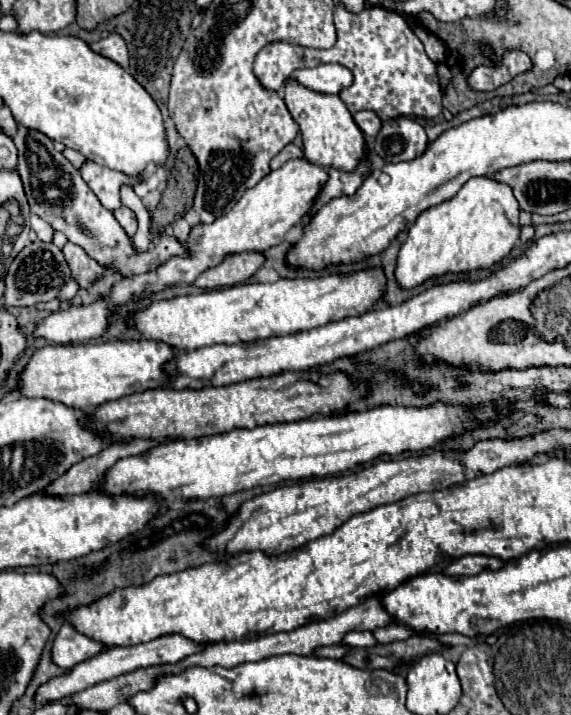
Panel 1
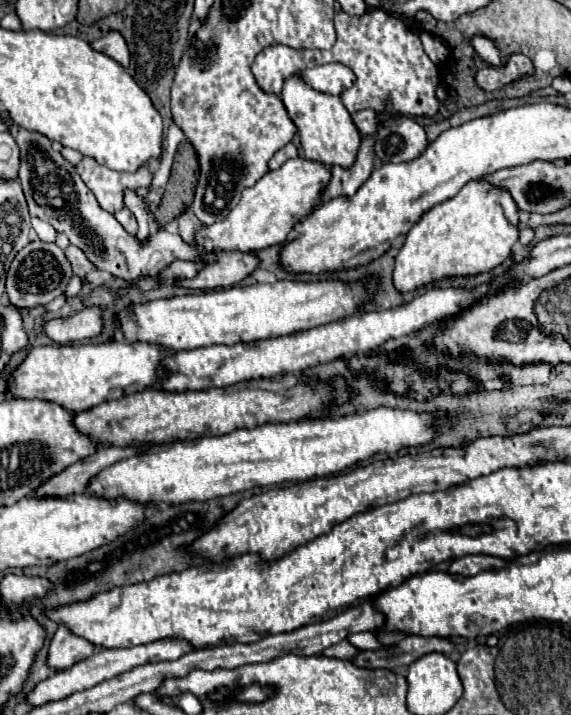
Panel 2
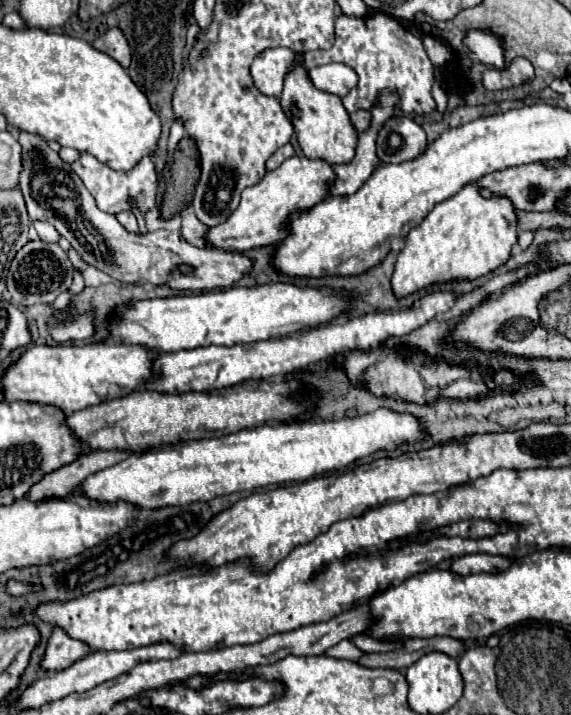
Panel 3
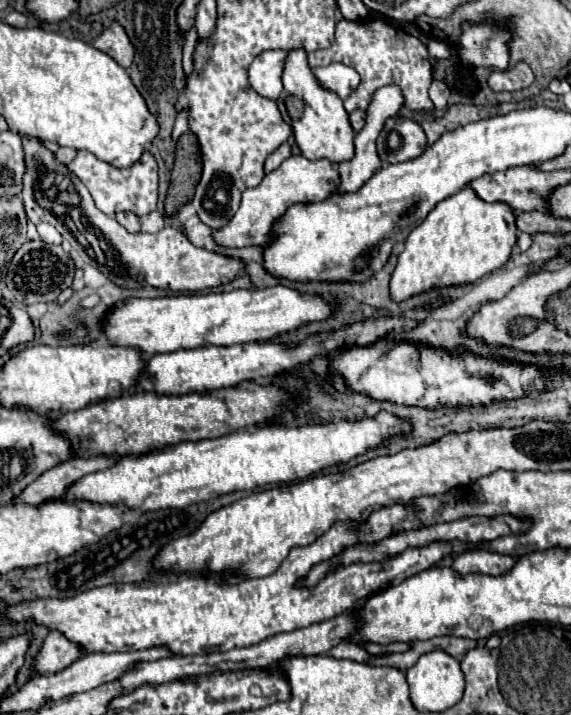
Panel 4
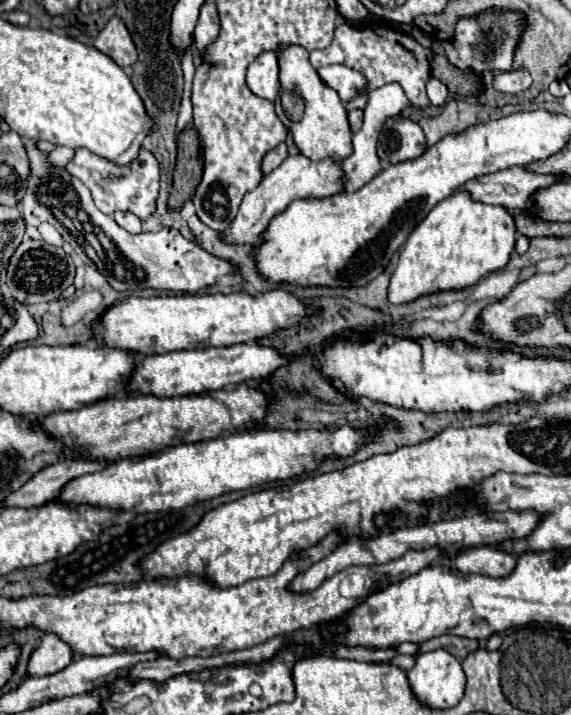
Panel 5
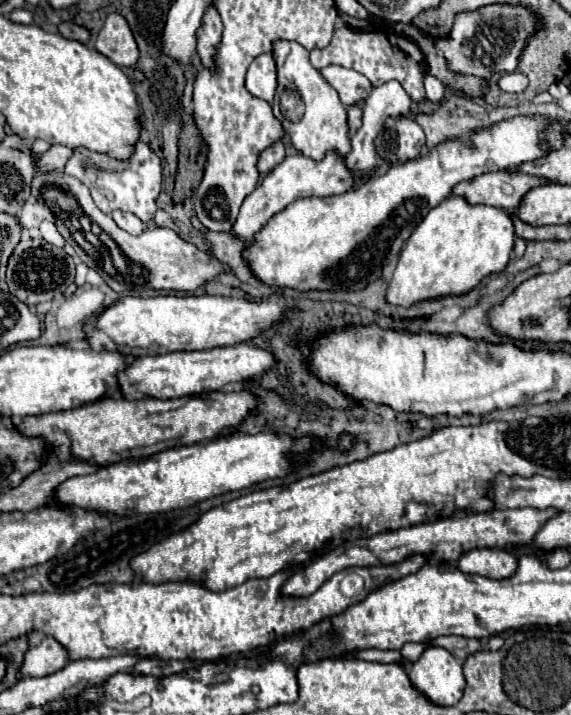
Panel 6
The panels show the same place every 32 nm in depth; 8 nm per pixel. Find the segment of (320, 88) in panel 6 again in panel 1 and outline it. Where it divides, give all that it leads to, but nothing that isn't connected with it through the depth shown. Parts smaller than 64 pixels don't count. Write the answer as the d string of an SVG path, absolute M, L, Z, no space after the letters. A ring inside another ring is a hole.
M286 82L284 86L284 102L292 114L292 118L300 124L302 140L304 140L304 158L322 168L338 168L342 172L352 172L362 162L366 150L364 132L360 132L346 104L338 96L320 94L300 86L298 82Z

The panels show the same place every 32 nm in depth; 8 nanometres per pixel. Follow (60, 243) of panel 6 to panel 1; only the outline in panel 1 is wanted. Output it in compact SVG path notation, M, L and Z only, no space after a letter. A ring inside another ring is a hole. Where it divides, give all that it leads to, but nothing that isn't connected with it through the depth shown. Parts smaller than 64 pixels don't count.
M32 214L30 224L32 224L32 230L38 234L38 238L40 238L42 242L52 242L52 226L50 226L48 222L44 222L40 216Z

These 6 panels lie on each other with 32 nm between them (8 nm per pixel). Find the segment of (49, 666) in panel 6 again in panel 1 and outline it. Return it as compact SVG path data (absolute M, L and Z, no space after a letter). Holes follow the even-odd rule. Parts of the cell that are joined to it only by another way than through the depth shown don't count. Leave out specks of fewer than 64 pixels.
M64 624L52 646L52 660L60 668L74 668L76 664L100 654L102 650L108 650L108 646L76 632L72 624Z

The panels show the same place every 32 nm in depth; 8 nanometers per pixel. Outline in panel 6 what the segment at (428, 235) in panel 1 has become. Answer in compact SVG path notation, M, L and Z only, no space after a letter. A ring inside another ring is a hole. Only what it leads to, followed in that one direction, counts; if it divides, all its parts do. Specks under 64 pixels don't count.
M448 196L428 212L404 244L386 300L396 306L410 306L428 298L464 294L478 286L488 274L502 272L512 248L514 224L506 210L468 204L464 196Z

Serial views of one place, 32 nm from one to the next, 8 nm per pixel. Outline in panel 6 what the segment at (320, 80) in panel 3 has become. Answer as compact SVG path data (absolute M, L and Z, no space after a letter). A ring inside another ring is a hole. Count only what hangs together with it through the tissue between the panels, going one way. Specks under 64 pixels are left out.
M328 66L328 68L322 68L320 74L340 94L340 100L344 106L350 106L356 100L364 100L372 92L368 78L356 70Z

